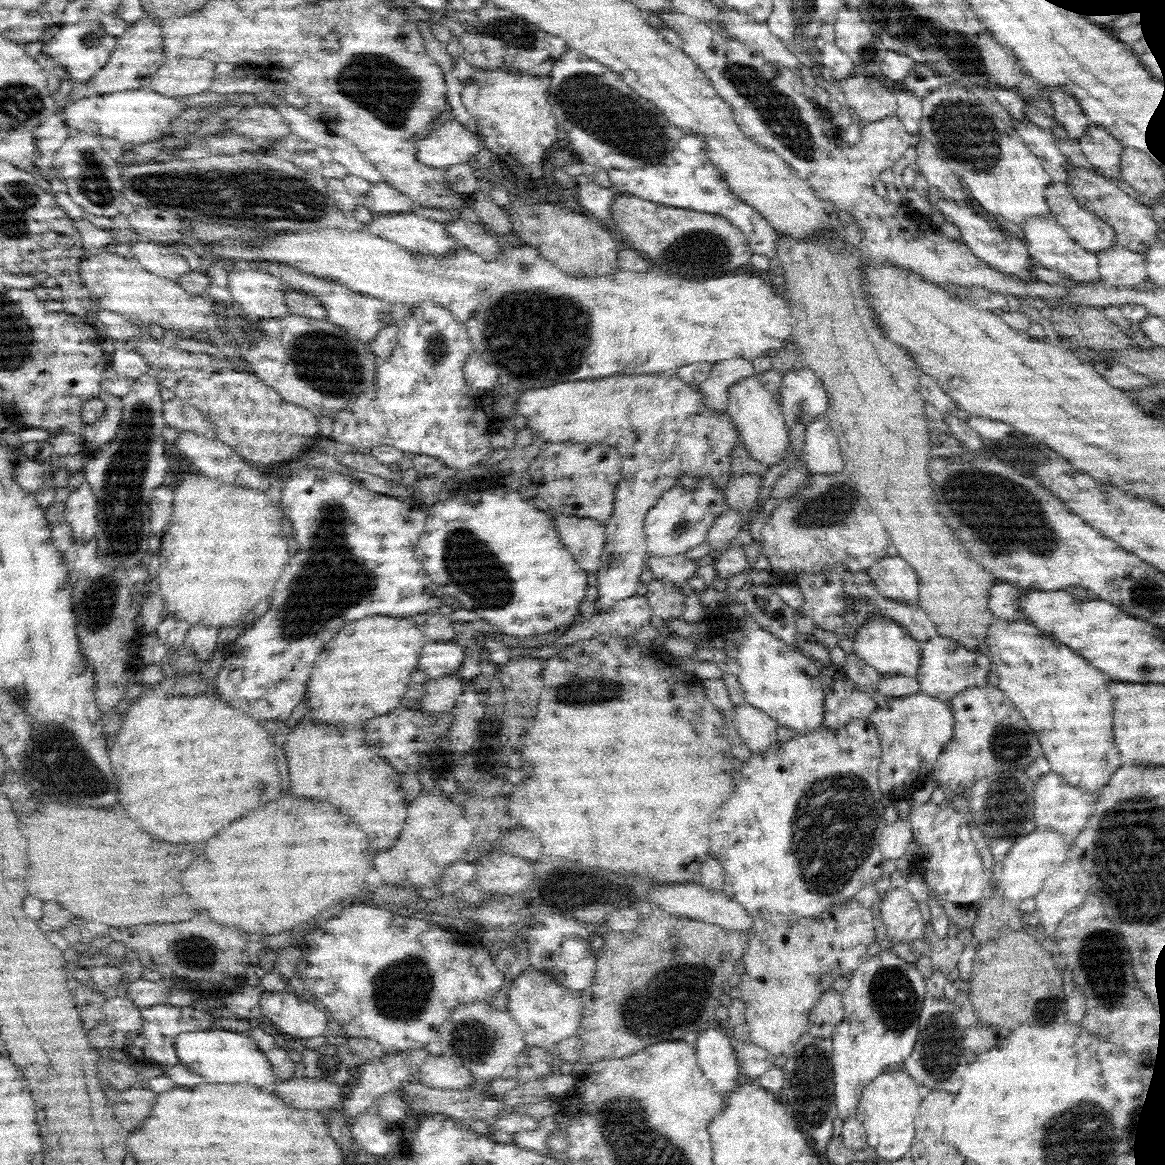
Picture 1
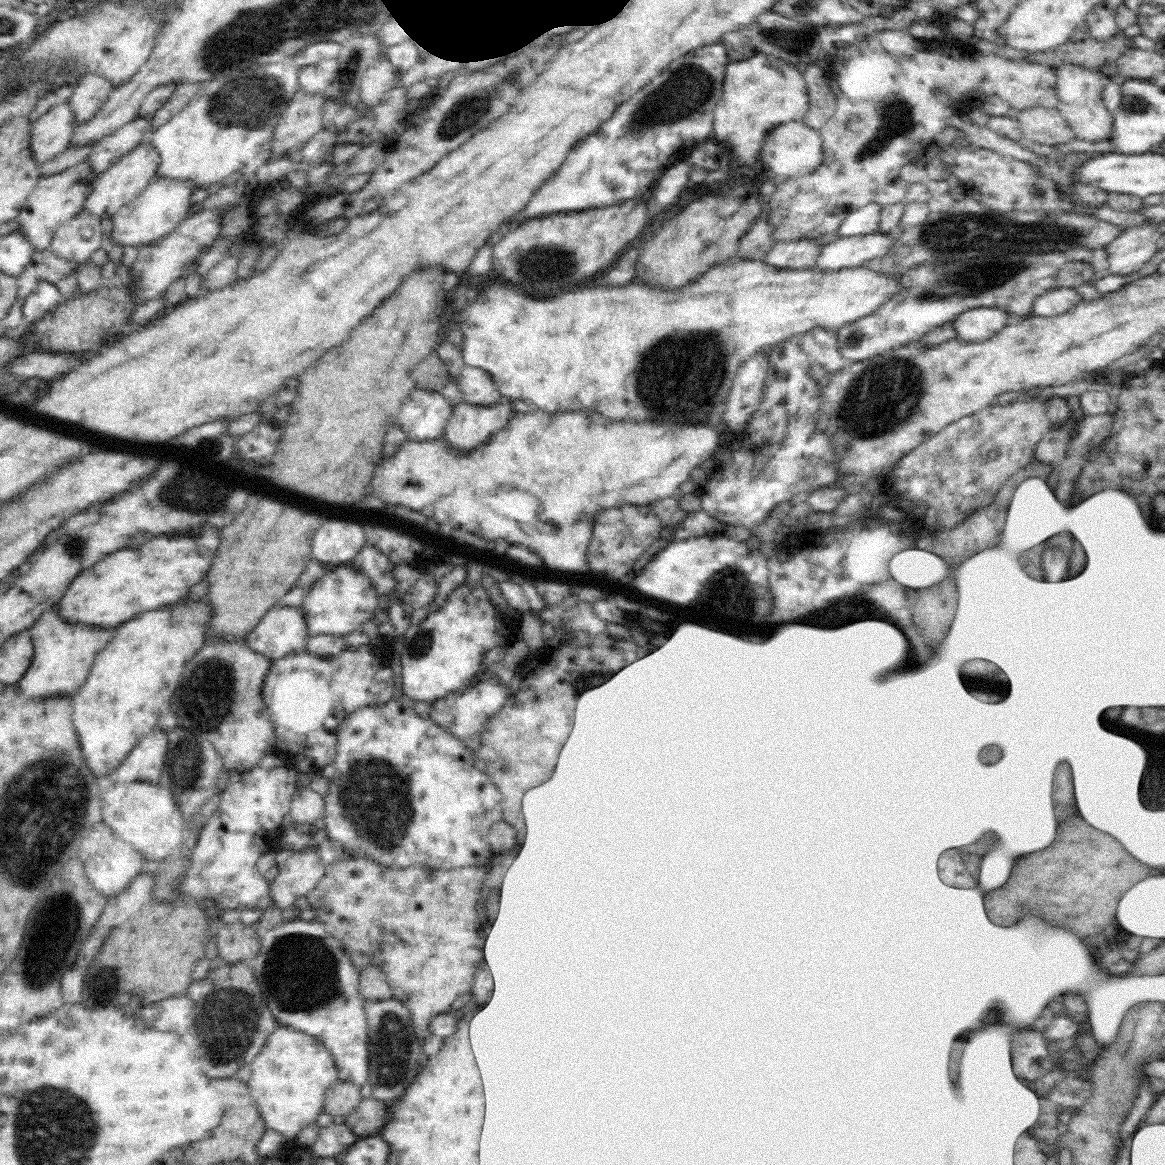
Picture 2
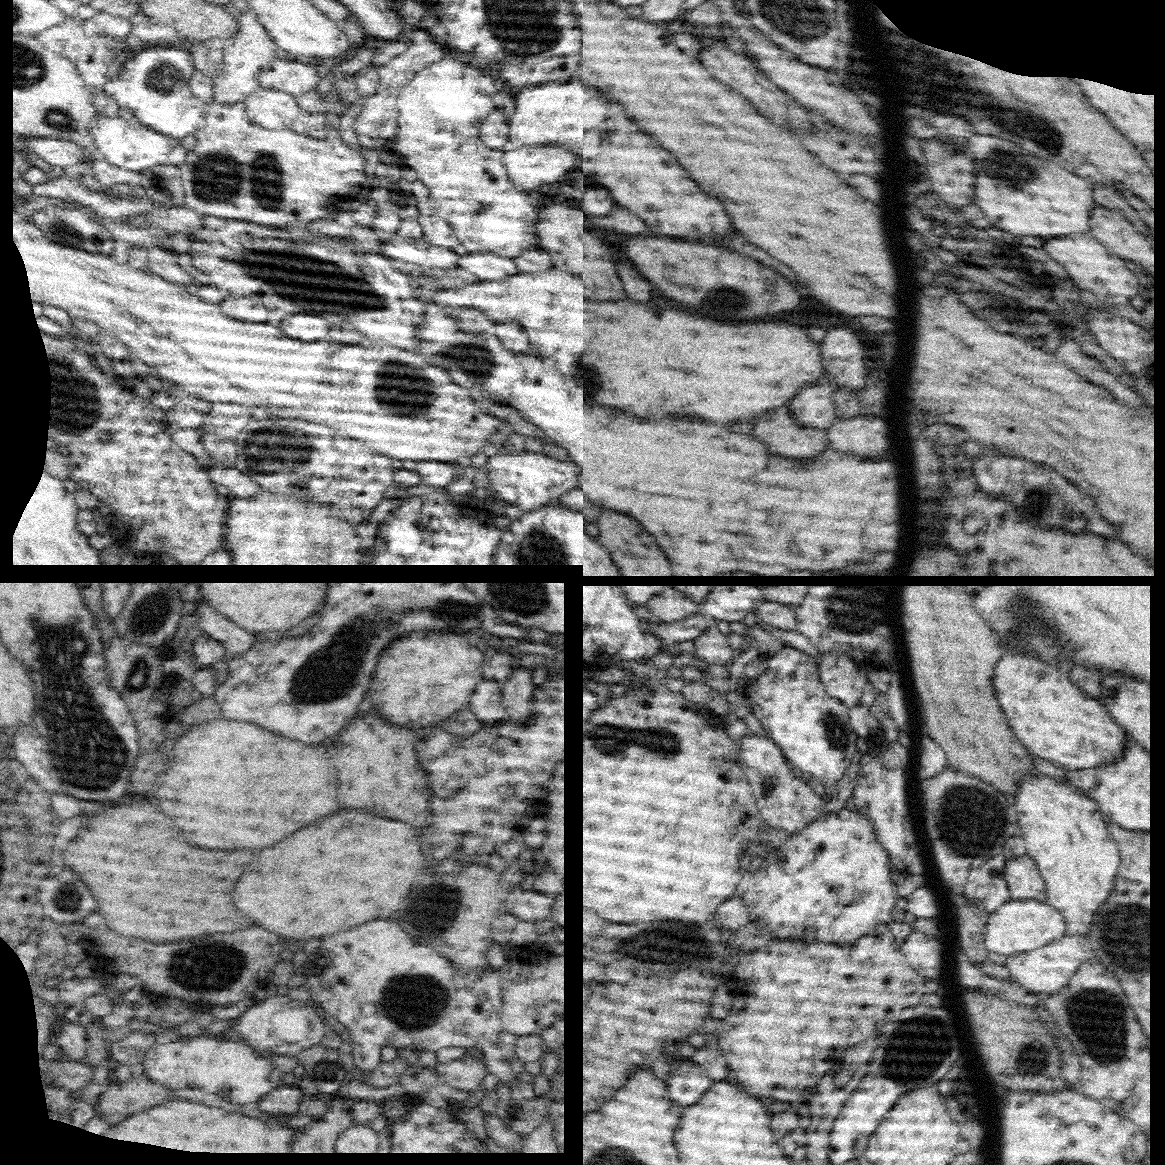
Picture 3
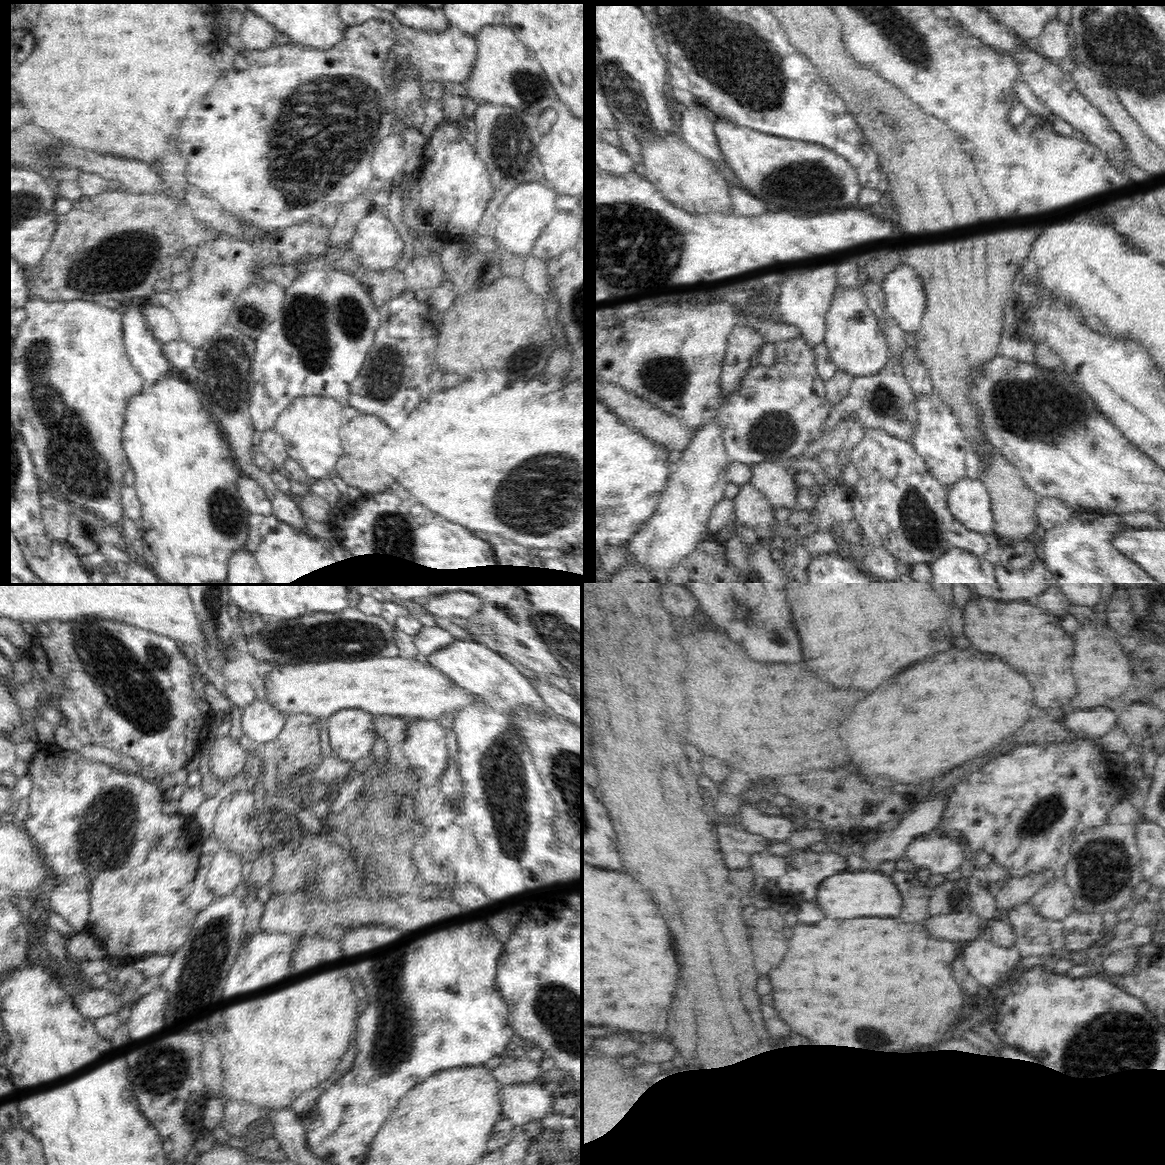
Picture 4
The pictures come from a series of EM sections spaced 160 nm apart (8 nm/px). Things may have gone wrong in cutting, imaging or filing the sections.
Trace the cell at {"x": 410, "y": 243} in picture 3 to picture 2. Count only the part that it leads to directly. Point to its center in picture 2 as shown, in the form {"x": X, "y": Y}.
{"x": 853, "y": 252}

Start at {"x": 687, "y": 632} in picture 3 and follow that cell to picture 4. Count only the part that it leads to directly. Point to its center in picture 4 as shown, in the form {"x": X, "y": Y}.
{"x": 777, "y": 482}

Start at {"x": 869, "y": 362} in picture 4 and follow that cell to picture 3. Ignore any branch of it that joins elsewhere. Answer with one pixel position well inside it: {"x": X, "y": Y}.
{"x": 776, "y": 430}

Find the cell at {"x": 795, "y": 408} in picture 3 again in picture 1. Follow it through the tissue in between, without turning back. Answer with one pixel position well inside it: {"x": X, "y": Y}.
{"x": 714, "y": 392}

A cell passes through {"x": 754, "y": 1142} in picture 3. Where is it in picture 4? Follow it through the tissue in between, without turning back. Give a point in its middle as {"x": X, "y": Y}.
{"x": 192, "y": 504}

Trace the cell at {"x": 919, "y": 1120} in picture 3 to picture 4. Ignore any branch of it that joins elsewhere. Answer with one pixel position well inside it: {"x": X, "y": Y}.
{"x": 311, "y": 429}

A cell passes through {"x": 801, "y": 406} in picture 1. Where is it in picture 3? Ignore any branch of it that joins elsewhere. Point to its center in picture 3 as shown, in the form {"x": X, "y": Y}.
{"x": 863, "y": 436}

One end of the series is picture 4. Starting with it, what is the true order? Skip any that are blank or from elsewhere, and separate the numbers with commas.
4, 1, 2, 3

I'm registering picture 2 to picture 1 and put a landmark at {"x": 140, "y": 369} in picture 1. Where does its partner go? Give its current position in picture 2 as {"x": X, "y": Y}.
{"x": 1077, "y": 408}

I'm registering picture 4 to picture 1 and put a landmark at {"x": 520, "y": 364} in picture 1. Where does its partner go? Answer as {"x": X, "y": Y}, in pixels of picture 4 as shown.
{"x": 611, "y": 273}

